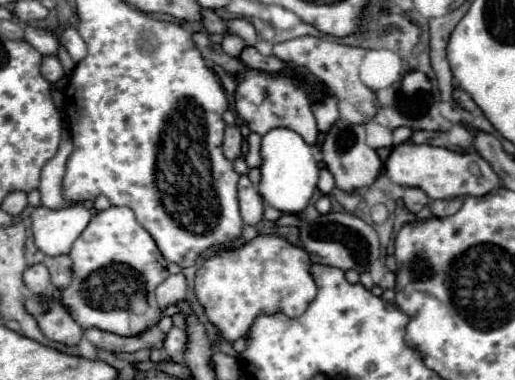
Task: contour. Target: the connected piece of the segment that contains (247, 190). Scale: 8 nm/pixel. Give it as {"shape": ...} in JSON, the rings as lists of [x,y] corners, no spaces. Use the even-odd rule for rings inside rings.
{"shape":[[[247,175],[239,179],[239,207],[245,225],[257,225],[263,219],[263,199]]]}

